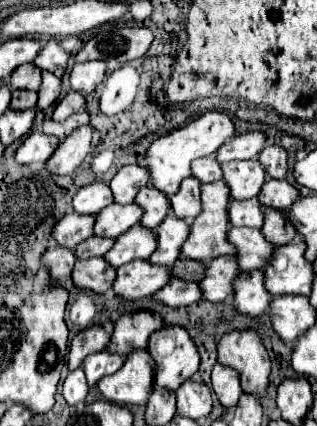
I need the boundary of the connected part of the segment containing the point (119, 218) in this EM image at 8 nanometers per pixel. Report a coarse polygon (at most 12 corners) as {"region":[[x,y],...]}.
{"region":[[109,204],[95,214],[93,234],[115,240],[137,224],[137,204]]}

